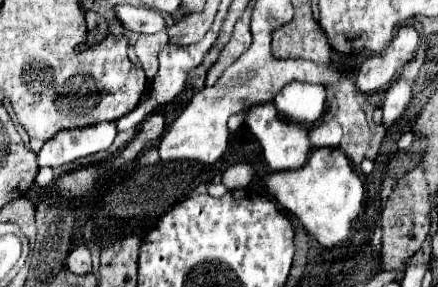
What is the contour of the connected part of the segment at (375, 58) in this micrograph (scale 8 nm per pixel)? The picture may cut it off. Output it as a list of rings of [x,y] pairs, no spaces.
[[[399,26],[393,40],[381,54],[369,54],[355,72],[355,86],[361,92],[387,88],[401,68],[415,58],[419,34],[413,26]]]

